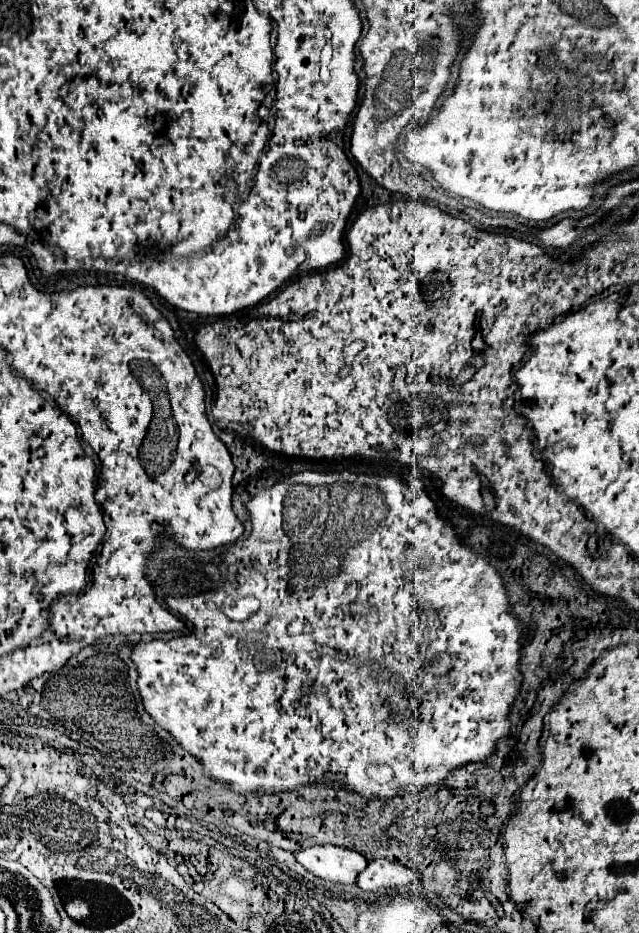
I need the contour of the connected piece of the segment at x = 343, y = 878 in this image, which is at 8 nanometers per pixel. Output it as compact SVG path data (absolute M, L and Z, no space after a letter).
M321 844L299 850L295 852L295 858L315 876L339 884L355 884L357 874L367 864L359 852L335 844Z

